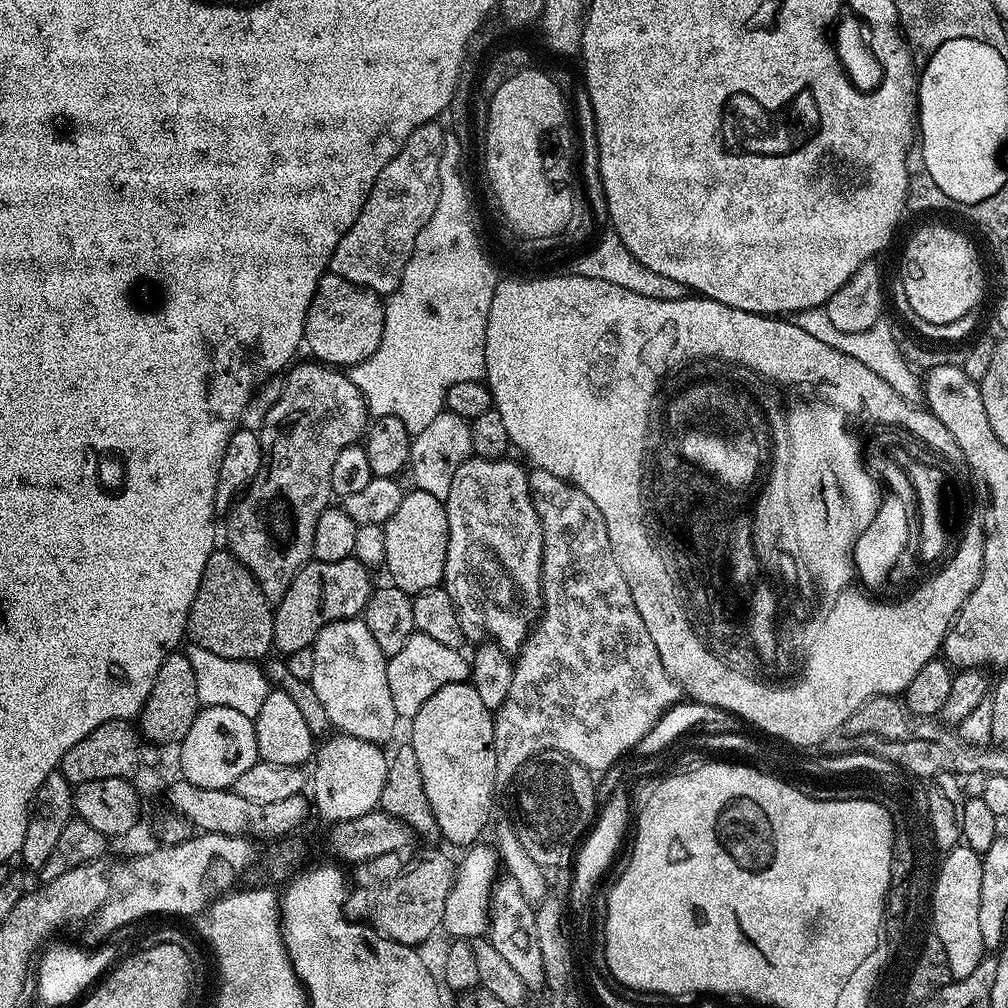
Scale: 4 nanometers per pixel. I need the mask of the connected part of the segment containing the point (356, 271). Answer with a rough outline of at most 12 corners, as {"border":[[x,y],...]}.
{"border":[[445,129],[386,162],[328,272],[387,298],[438,206]]}

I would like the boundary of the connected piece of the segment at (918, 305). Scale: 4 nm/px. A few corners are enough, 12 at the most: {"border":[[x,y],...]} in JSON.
{"border":[[942,226],[912,232],[898,283],[918,320],[984,296],[981,253]]}

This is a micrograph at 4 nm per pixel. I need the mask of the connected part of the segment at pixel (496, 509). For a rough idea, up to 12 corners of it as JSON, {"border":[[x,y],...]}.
{"border":[[472,456],[442,587],[465,637],[519,653],[542,607],[528,472]]}

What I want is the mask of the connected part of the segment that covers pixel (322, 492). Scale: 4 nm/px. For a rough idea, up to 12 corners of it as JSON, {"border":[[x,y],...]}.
{"border":[[297,363],[258,433],[227,551],[269,602],[313,559],[338,450],[370,423],[335,367]]}

